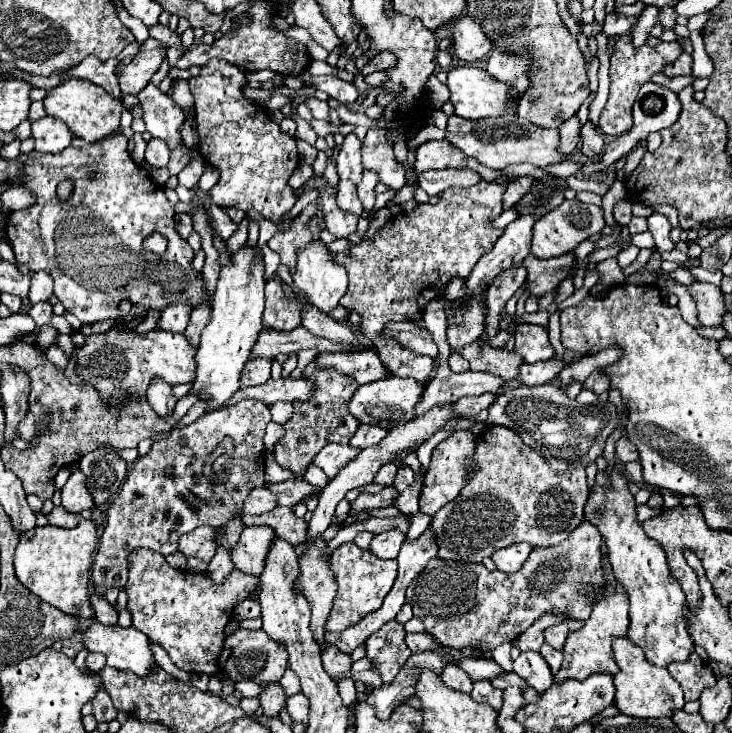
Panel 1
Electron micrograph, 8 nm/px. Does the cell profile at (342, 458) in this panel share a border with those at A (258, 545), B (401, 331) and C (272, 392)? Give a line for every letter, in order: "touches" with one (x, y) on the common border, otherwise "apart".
A: apart
B: apart
C: apart

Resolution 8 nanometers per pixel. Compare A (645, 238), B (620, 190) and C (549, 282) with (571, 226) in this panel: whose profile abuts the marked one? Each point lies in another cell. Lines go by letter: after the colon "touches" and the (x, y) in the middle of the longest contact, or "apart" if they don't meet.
A: apart
B: touches (603, 215)
C: touches (549, 258)

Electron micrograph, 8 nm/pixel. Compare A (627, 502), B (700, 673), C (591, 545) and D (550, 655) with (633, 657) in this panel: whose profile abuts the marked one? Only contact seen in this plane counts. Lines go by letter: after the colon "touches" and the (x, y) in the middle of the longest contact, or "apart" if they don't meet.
A: touches (644, 654)
B: touches (677, 682)
C: apart
D: apart

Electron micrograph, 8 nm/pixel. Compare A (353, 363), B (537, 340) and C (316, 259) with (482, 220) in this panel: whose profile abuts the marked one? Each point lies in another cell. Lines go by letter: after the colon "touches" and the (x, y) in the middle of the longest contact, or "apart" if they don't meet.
A: touches (381, 359)
B: apart
C: touches (347, 276)

